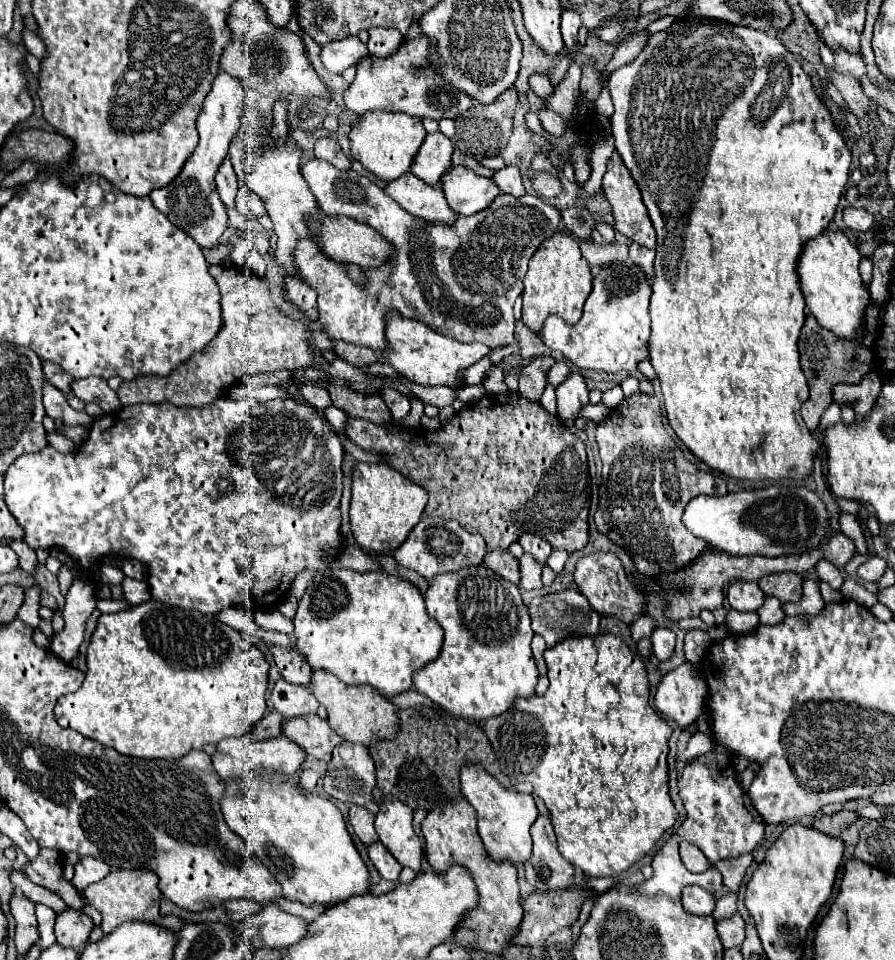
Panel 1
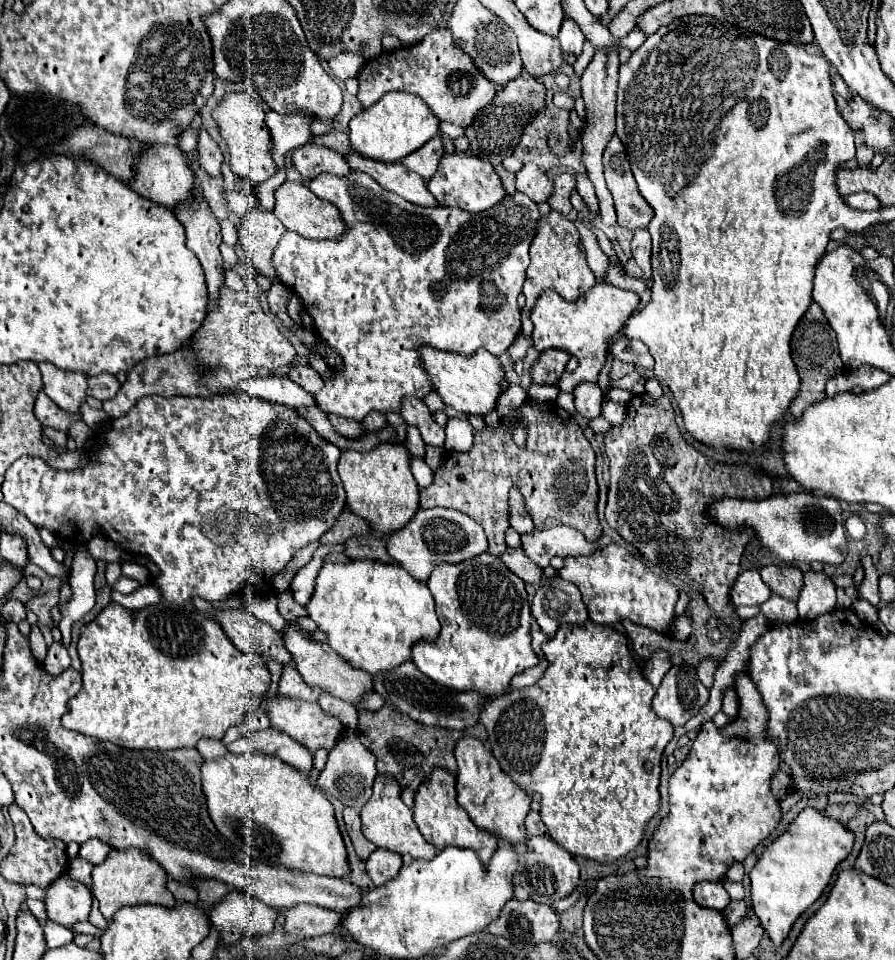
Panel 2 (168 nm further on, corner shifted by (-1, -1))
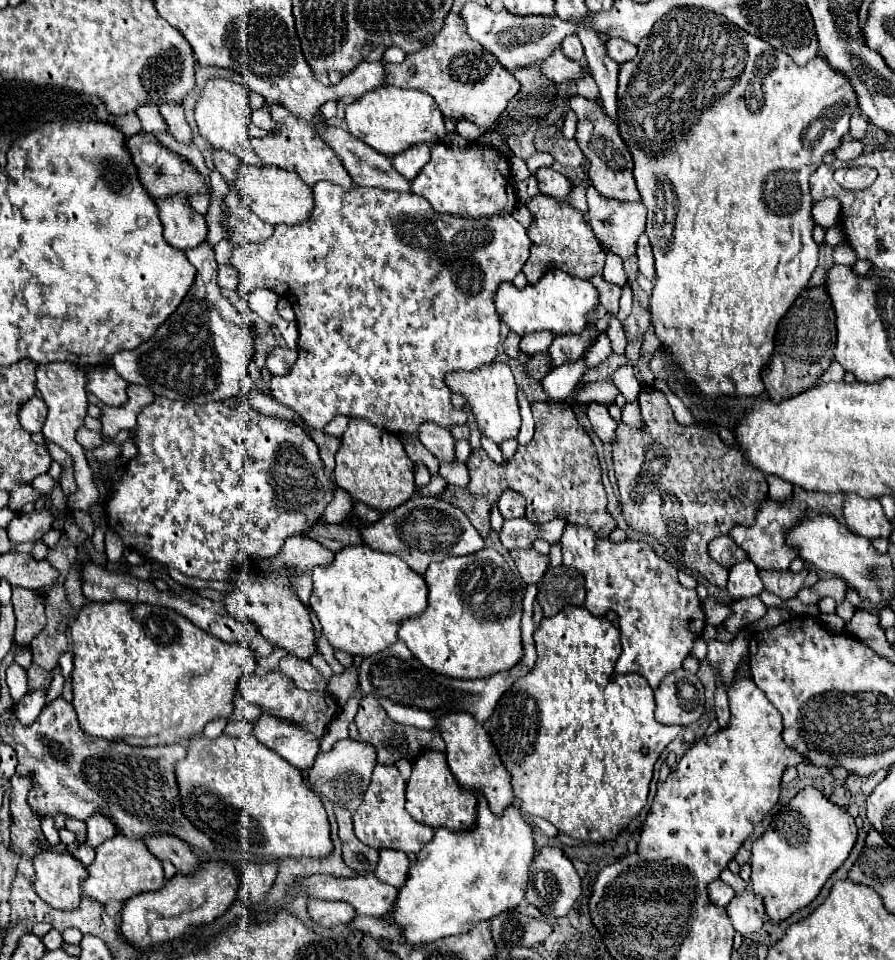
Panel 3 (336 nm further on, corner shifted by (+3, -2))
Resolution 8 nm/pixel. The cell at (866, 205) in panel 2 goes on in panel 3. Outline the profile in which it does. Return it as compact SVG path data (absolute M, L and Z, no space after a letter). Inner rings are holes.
M823 198L813 206L815 224L823 226L825 230L837 222L837 212L841 210L841 202L837 198Z

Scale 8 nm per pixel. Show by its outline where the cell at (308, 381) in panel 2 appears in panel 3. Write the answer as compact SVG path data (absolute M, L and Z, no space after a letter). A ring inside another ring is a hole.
M277 348L275 352L269 354L265 366L267 366L267 370L269 370L273 376L285 376L285 374L293 368L295 356L297 356L297 350Z

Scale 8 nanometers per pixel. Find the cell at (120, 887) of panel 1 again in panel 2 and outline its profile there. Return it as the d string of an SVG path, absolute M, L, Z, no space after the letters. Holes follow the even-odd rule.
M113 849L103 863L93 867L91 879L93 879L93 897L99 901L99 911L103 913L105 919L111 919L125 905L143 905L143 903L163 907L175 905L173 895L165 887L167 885L165 869L141 849Z

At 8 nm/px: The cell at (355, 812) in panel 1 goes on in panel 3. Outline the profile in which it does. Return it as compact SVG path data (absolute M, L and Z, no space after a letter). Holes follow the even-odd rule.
M335 808L337 824L339 824L339 838L343 842L343 860L347 866L355 868L357 872L373 872L379 850L365 846L357 836L353 834L353 820L351 812L345 808Z

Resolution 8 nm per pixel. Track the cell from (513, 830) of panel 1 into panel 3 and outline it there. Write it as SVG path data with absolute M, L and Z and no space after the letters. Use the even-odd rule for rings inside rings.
M455 712L439 720L439 730L441 736L447 744L447 764L459 782L461 788L471 790L471 792L481 792L485 800L489 802L489 808L495 816L501 816L505 808L509 808L515 802L513 788L511 788L511 776L505 770L505 766L499 762L499 754L485 732L485 728L475 722L475 718L467 712Z

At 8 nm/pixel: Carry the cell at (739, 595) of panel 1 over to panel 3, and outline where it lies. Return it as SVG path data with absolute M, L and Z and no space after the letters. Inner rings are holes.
M751 560L739 562L729 570L729 598L731 600L743 600L753 598L763 592L763 582L759 578L759 570Z

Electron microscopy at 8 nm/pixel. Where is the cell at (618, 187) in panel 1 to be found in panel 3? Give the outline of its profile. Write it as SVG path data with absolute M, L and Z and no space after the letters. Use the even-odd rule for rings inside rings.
M579 94L571 96L571 110L579 116L575 138L579 140L579 148L583 150L585 158L591 162L589 176L591 176L595 188L599 190L599 194L613 198L613 200L639 202L641 196L639 196L635 180L633 180L633 160L631 160L631 154L629 154L625 142L619 136L617 124L607 114L603 114L595 102L591 102Z

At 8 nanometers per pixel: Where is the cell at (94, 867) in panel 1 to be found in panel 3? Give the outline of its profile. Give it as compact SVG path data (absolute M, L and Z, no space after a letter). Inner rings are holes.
M91 816L85 824L87 824L87 836L85 836L83 846L97 848L99 844L115 836L115 826L105 816Z

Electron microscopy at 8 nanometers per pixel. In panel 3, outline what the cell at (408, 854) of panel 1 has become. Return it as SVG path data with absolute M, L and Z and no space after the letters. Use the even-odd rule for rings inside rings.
M383 764L375 766L363 804L353 814L355 836L363 844L373 846L377 850L391 848L391 850L401 850L405 854L417 854L427 842L431 842L433 830L425 824L417 824L405 810L405 786L403 784L405 782L397 766L383 766Z

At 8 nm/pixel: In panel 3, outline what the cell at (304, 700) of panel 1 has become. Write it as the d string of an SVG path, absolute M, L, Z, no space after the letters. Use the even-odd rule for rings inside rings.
M285 656L279 662L279 670L283 676L289 676L297 688L303 688L307 692L317 692L317 690L327 688L325 680L319 676L319 672L309 662L297 660L295 656Z

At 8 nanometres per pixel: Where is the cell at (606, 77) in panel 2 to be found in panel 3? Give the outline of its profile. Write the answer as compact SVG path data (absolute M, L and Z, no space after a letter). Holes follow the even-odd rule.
M587 162L581 164L581 170L585 174L585 180L587 180L587 204L589 204L589 224L595 232L595 236L601 240L601 246L605 250L611 250L615 252L617 256L621 258L629 258L635 254L635 244L637 244L637 238L645 232L645 216L647 216L647 210L641 202L637 204L629 204L629 202L617 202L617 200L609 200L605 196L601 196L595 186L591 184L589 176L587 176Z

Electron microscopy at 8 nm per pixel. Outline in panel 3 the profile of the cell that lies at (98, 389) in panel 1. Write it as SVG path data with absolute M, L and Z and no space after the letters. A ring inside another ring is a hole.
M111 364L93 368L87 374L87 390L107 406L121 406L127 400L127 382L115 372Z

